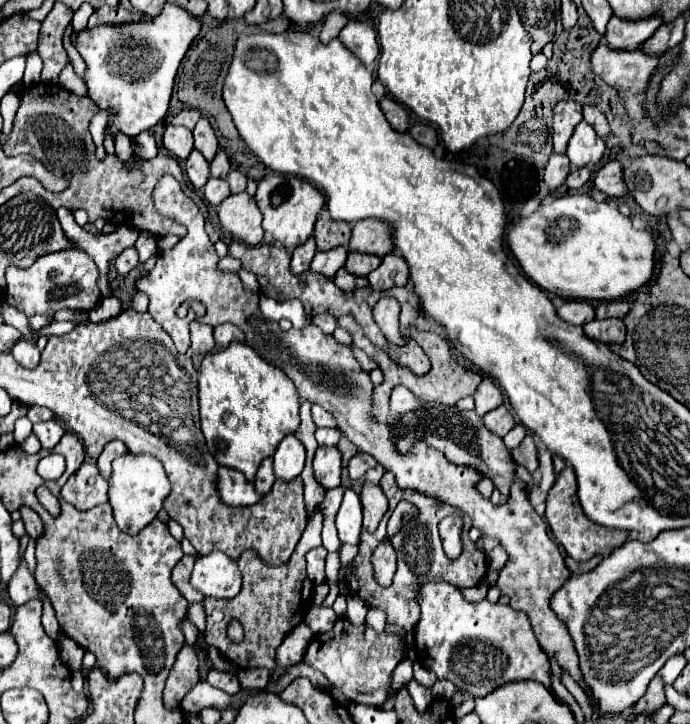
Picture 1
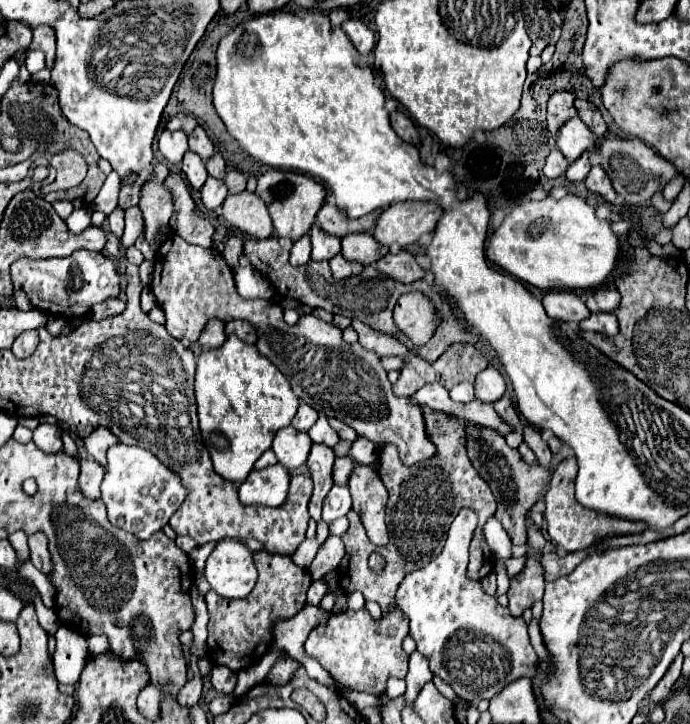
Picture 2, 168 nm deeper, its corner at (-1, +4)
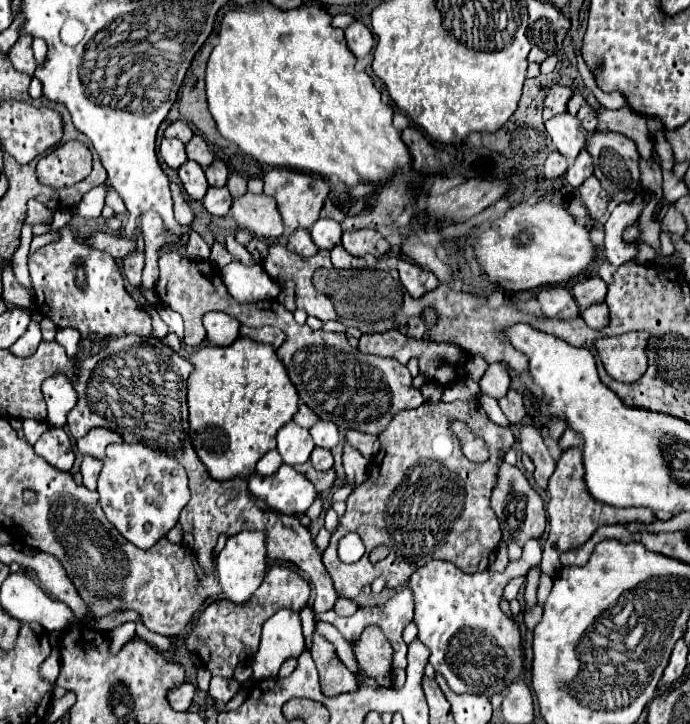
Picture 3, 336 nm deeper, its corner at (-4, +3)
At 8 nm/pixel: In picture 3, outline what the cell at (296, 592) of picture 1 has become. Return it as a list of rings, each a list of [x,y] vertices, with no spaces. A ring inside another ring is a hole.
[[[268,564],[264,582],[246,604],[232,604],[220,598],[204,608],[192,628],[192,634],[188,636],[188,648],[200,654],[202,664],[212,672],[212,676],[232,678],[240,662],[252,662],[260,644],[262,624],[280,608],[290,608],[292,612],[298,612],[308,602],[308,596],[310,586],[300,574],[282,564]]]

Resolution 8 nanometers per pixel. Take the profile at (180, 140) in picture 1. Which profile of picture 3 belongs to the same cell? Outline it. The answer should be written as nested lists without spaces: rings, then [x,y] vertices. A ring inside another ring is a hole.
[[[164,138],[160,142],[160,154],[162,154],[164,162],[174,170],[178,170],[188,160],[184,148],[186,148],[184,142],[178,140],[178,138]]]

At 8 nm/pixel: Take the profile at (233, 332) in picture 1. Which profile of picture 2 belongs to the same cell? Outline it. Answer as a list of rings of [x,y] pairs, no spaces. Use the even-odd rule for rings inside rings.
[[[229,321],[225,325],[225,335],[239,335],[245,343],[257,343],[257,329],[247,321]]]

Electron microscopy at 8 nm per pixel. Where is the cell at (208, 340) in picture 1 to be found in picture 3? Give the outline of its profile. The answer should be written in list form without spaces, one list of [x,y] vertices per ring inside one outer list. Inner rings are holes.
[[[208,312],[204,314],[204,328],[208,334],[208,342],[214,346],[228,346],[238,338],[240,322],[226,312]]]

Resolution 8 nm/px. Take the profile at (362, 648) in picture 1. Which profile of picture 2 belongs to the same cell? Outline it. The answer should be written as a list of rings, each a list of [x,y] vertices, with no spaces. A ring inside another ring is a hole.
[[[393,607],[381,619],[373,619],[367,609],[331,615],[329,623],[321,623],[309,633],[305,641],[305,651],[325,667],[325,671],[333,673],[333,679],[345,687],[355,691],[383,695],[385,683],[391,675],[403,679],[407,673],[407,653],[401,643],[409,633],[409,619],[399,607]]]

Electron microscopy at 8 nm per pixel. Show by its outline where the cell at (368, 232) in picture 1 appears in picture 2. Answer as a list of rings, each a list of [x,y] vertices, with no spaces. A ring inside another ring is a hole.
[[[403,201],[389,205],[375,225],[375,239],[387,247],[407,247],[423,233],[431,233],[443,215],[433,201]]]

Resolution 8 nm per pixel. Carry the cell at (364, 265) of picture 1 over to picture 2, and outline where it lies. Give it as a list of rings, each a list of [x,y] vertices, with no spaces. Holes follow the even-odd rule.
[[[351,233],[341,239],[341,253],[347,261],[357,261],[361,265],[373,265],[389,253],[389,249],[375,241],[371,233]]]

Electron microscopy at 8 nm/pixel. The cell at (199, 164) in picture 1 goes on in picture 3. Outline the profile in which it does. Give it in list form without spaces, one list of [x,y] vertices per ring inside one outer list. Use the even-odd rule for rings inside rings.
[[[188,160],[186,164],[182,164],[182,166],[178,168],[178,176],[180,176],[182,186],[184,186],[184,190],[186,190],[186,194],[188,194],[190,198],[200,200],[200,198],[206,194],[206,190],[208,190],[208,180],[206,180],[204,170],[202,170],[200,164]]]

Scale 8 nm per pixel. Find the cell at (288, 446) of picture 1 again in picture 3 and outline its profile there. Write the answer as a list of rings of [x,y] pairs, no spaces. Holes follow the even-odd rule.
[[[290,422],[278,430],[278,452],[288,466],[302,466],[314,450],[314,440],[306,428]]]

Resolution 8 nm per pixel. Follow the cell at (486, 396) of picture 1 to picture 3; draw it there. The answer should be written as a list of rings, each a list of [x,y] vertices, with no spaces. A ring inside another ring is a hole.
[[[502,362],[490,364],[488,370],[484,372],[484,376],[480,378],[482,394],[492,396],[496,400],[502,398],[508,392],[508,386],[510,386],[510,376],[508,376],[508,370]]]

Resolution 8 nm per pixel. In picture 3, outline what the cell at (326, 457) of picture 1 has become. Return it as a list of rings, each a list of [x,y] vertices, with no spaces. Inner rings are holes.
[[[314,448],[310,462],[316,470],[330,470],[332,468],[332,454],[326,448]]]

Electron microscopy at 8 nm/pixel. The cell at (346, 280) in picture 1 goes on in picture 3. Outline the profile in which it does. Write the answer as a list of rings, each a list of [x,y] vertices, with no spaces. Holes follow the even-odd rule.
[[[336,246],[330,254],[332,254],[332,264],[336,268],[364,268],[366,266],[364,258],[356,258],[356,256],[348,254],[342,246]]]

